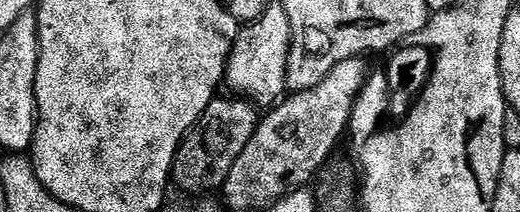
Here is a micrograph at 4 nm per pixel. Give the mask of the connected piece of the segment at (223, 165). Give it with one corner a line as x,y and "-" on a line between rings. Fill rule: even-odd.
215,97
211,105
207,105
207,109
177,151
171,179
185,191
213,191
216,187
217,190
224,188
227,173
231,173
231,165
235,165
239,153
247,149
247,141
251,141
257,128
258,108
252,102
241,97
221,98

